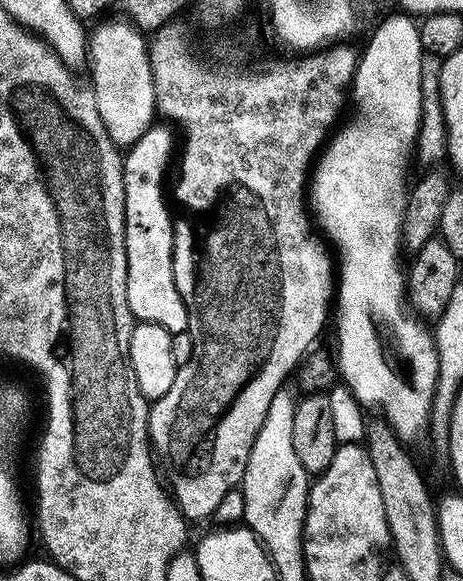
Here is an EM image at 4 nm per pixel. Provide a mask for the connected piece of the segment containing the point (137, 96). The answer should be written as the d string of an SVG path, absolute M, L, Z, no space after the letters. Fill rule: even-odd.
M121 17L99 24L87 37L86 64L95 109L102 118L103 127L119 149L131 147L152 126L156 116L154 81L144 34Z

